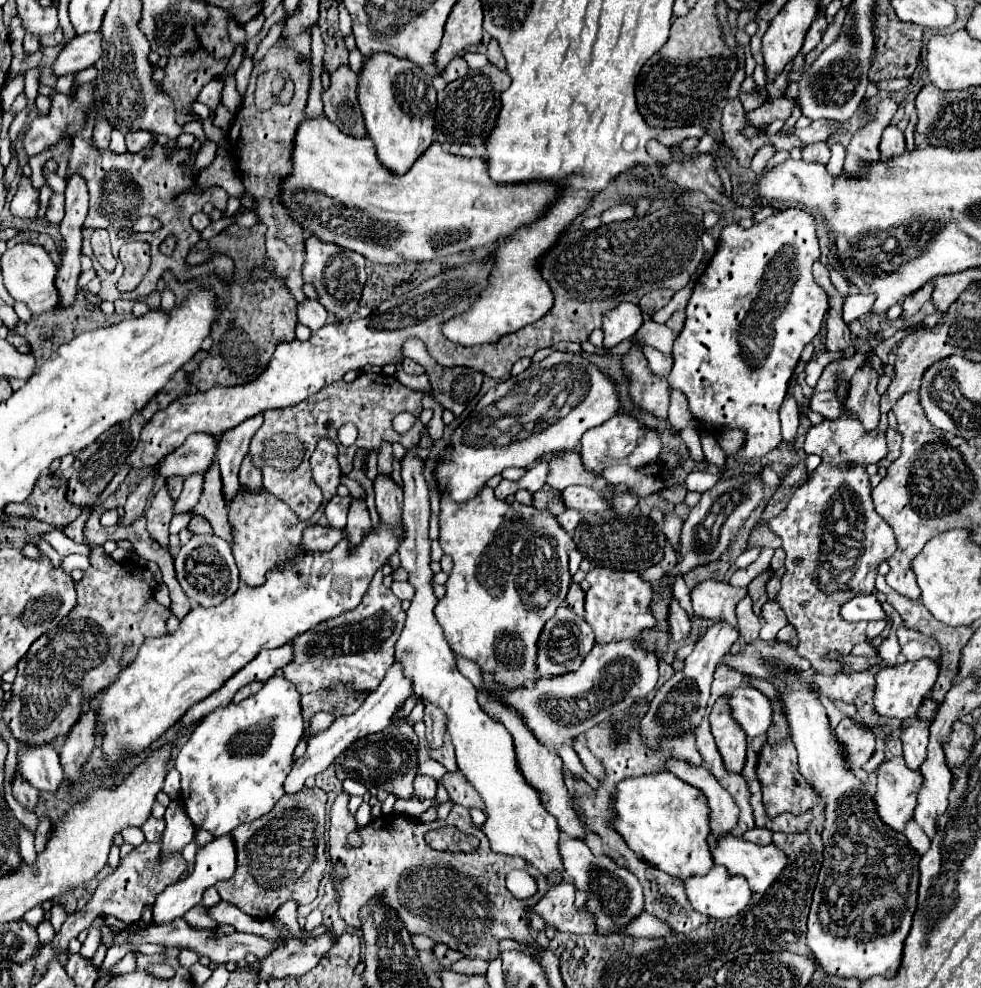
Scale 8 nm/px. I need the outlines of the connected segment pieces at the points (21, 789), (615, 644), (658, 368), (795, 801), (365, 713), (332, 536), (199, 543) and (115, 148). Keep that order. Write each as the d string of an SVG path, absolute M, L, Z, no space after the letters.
M19 769L15 771L15 779L13 779L13 797L29 811L35 809L39 799L39 791L35 787L25 787L25 777L19 773Z
M611 641L603 645L597 643L577 673L561 675L557 679L541 677L541 681L529 689L507 691L503 685L495 683L491 675L483 673L483 677L501 693L509 707L521 711L525 723L541 743L547 747L557 747L561 743L571 745L577 735L645 699L657 685L657 663L659 661L651 651L647 653L645 649L639 649L639 645L633 645L633 641Z
M645 345L643 349L645 349L645 357L647 357L647 361L649 361L651 371L657 373L657 375L667 377L667 375L671 373L671 367L673 367L673 357L671 357L671 355L665 355L665 353L649 347L649 345Z
M789 737L775 745L769 745L769 743L763 745L763 749L759 751L759 759L757 759L757 779L761 783L763 805L765 805L765 811L769 817L777 817L783 811L801 815L801 813L809 811L809 807L815 807L817 803L821 803L817 791L799 773L797 751L793 749L793 741Z
M395 661L395 663L389 667L387 675L383 677L381 685L379 685L373 693L369 693L369 697L365 699L365 703L363 703L353 715L337 717L337 719L331 723L329 729L325 729L323 733L317 733L317 735L313 735L313 737L309 739L305 755L293 763L293 769L291 769L291 773L287 775L287 779L285 779L285 785L283 785L283 787L285 787L285 793L287 793L287 795L299 793L299 791L303 789L303 783L305 783L305 779L307 779L309 775L319 775L321 771L325 771L325 769L333 763L333 759L335 759L339 753L343 753L353 741L357 741L357 739L361 739L361 737L365 737L365 735L379 733L379 731L383 731L385 727L389 727L389 723L391 723L393 715L397 713L397 709L399 709L399 707L405 703L405 699L409 699L411 695L413 695L413 681L409 681L409 677L403 675L401 661Z
M309 527L303 533L303 549L307 551L329 551L343 539L343 531L335 527Z
M217 535L191 537L191 541L185 547L181 547L175 557L175 573L191 603L201 607L213 607L223 603L237 591L239 585L237 565L233 561L229 543L225 539L219 539Z
M113 129L109 143L111 143L109 149L111 149L113 153L125 153L125 151L127 151L127 149L125 149L125 141L123 141L123 133L121 133L119 129Z

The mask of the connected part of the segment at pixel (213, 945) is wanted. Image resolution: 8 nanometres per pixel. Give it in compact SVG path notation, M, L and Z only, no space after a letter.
M173 919L171 923L163 923L163 925L149 925L143 931L131 933L131 931L121 931L119 935L111 935L109 927L103 925L101 927L103 933L103 943L113 945L113 943L133 943L133 945L141 945L141 943L157 943L163 947L177 947L177 949L191 949L195 951L199 957L205 955L209 957L213 963L229 963L229 961L241 961L245 959L245 955L253 953L257 959L265 957L265 953L269 953L269 949L275 949L275 943L269 943L261 937L249 935L249 933L233 933L233 935L215 935L211 929L195 929L191 925L187 925L183 919Z

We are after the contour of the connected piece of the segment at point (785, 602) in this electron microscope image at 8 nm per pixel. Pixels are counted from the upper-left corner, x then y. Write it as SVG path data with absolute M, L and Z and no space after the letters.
M819 465L811 481L797 487L789 505L775 517L775 521L769 521L769 527L781 537L783 549L787 553L787 573L781 577L777 603L785 611L787 621L797 629L797 655L805 657L815 671L823 675L835 675L839 665L825 661L825 653L829 653L829 647L837 647L839 653L851 653L853 645L867 639L867 623L849 623L841 619L839 609L849 599L871 593L875 589L879 563L887 561L887 557L895 551L893 529L889 529L889 525L885 525L885 521L881 521L881 517L877 517L873 509L869 475L865 473L865 469L831 469L831 465Z

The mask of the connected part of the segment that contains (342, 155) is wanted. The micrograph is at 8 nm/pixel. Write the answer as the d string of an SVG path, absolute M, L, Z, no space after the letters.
M327 117L305 119L299 125L293 147L293 175L281 187L281 201L307 233L317 233L323 241L333 241L381 265L429 261L495 243L499 237L507 237L521 225L535 221L555 195L557 189L549 183L493 185L481 157L467 159L453 155L437 143L411 165L409 173L395 175L377 159L375 145L369 137L345 137Z

